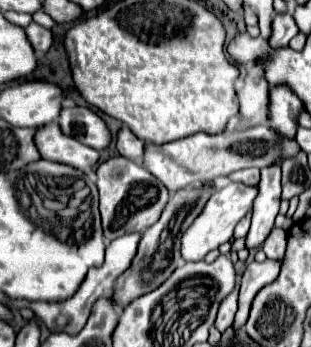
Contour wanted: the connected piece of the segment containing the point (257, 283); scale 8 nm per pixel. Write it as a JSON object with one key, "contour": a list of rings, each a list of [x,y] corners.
{"contour":[[[266,260],[262,264],[258,264],[258,262],[248,264],[248,268],[246,268],[246,272],[242,276],[242,282],[240,282],[238,312],[236,312],[236,318],[234,318],[234,324],[232,324],[232,326],[236,326],[236,330],[238,330],[238,326],[246,324],[246,318],[248,318],[248,312],[250,312],[254,296],[266,284],[274,282],[278,272],[280,272],[280,262],[274,262],[274,260]]]}

